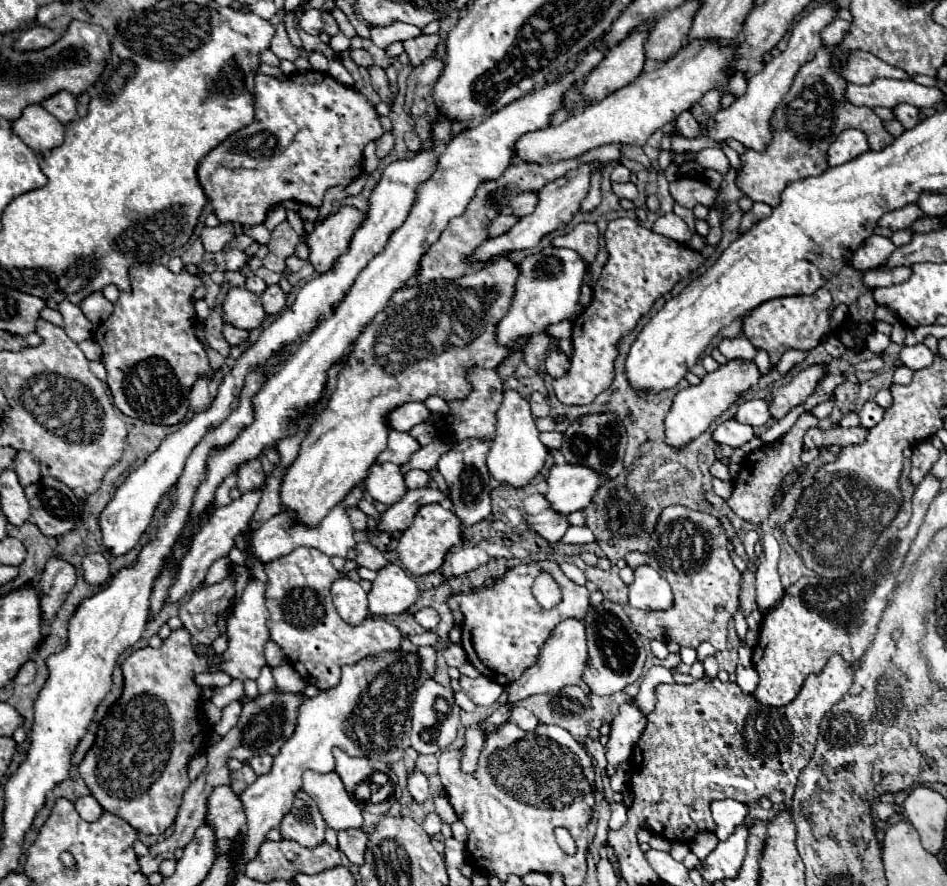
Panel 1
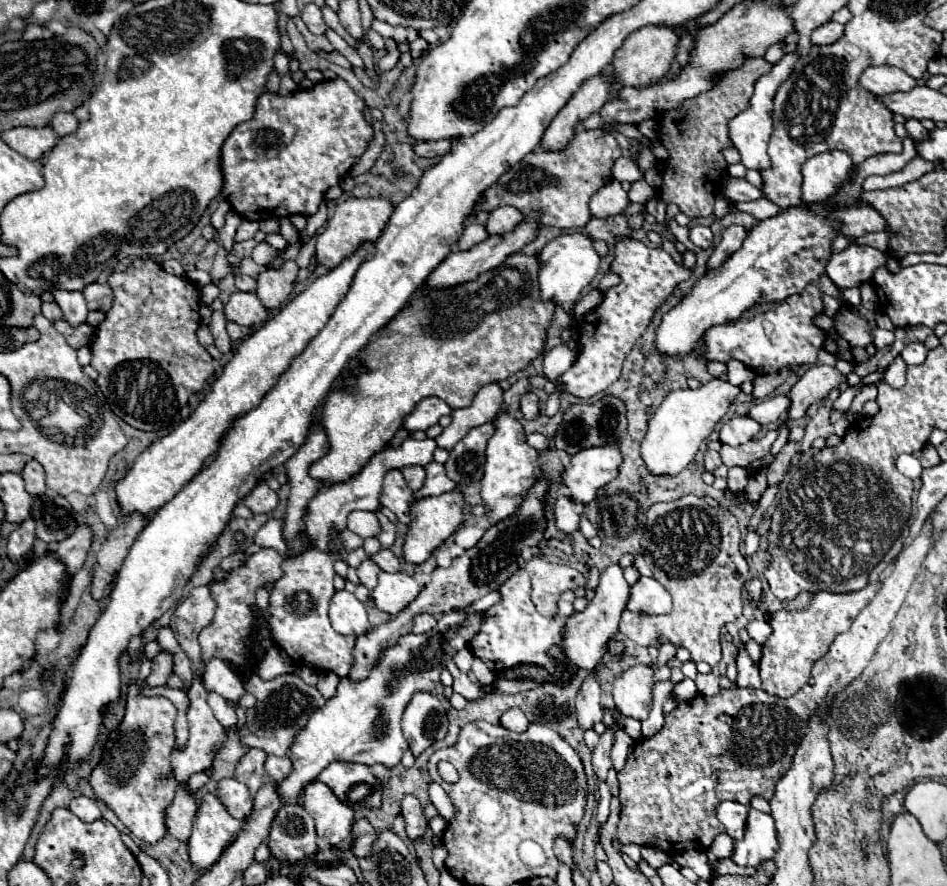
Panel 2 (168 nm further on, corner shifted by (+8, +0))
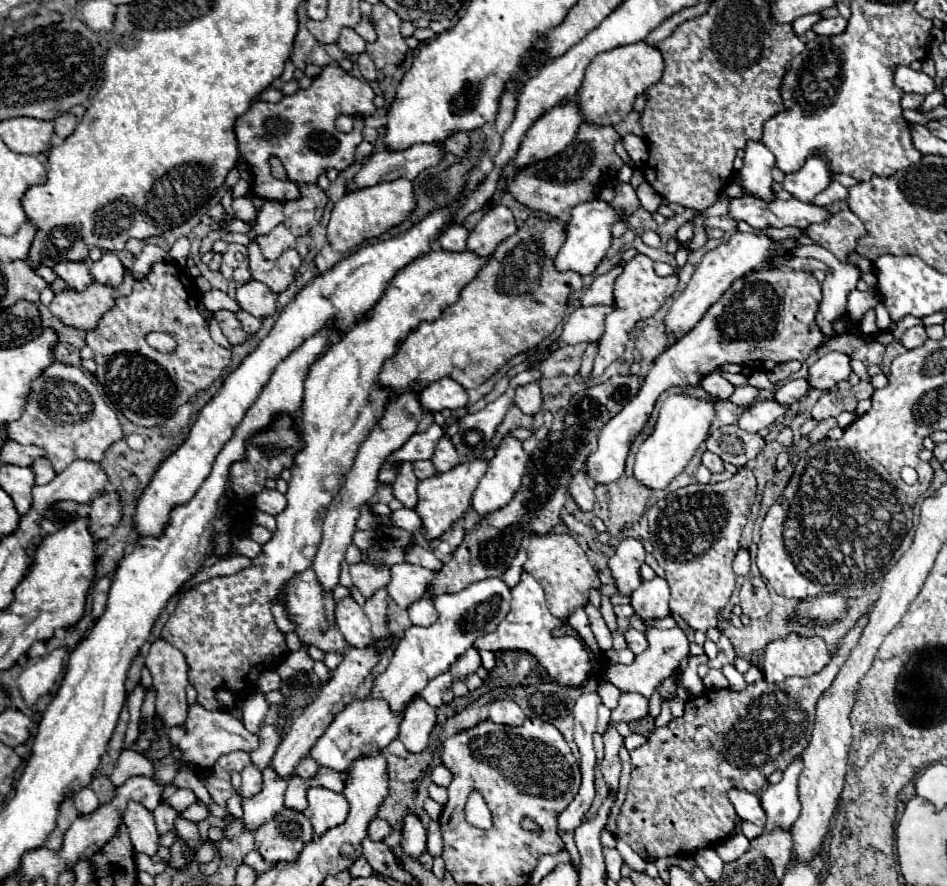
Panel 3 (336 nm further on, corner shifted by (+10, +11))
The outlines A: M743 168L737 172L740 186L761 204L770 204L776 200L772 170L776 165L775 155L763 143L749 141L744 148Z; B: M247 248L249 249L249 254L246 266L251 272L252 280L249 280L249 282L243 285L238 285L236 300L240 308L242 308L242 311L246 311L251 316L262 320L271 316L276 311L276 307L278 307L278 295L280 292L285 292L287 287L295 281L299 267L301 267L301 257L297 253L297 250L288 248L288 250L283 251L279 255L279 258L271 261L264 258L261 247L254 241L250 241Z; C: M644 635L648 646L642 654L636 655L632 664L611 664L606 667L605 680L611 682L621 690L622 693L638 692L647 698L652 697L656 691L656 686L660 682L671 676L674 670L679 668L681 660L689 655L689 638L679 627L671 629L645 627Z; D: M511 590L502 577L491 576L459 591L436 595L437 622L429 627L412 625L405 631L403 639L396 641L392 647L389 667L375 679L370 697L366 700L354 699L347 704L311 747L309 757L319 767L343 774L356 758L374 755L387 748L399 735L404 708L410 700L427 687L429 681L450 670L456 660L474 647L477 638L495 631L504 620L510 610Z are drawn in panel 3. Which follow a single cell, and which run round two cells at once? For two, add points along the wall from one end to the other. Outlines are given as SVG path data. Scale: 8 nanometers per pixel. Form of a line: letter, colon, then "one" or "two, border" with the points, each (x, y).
A: one
B: two, border (252, 280), (262, 281), (278, 294)
C: one
D: two, border (370, 697), (382, 697), (394, 711), (403, 711)

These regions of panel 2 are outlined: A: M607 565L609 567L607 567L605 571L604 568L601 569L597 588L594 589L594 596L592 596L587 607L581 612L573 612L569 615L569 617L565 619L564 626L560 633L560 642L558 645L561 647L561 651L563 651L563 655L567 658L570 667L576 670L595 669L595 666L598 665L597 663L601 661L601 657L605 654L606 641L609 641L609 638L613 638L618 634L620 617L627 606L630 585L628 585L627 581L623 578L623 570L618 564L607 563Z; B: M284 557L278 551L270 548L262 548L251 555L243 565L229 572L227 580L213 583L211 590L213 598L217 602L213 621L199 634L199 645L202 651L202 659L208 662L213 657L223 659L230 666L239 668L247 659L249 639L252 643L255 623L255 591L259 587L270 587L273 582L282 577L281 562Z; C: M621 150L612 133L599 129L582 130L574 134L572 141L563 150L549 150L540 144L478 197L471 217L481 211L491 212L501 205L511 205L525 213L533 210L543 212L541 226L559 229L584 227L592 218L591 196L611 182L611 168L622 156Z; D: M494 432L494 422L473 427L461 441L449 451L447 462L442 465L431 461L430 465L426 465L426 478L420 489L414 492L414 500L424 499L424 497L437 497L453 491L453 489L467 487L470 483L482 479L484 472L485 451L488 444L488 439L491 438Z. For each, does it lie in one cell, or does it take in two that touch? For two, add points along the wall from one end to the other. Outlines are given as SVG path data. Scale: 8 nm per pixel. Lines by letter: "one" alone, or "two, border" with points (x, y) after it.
A: one
B: one
C: one
D: two, border (444, 465), (445, 475), (457, 487)

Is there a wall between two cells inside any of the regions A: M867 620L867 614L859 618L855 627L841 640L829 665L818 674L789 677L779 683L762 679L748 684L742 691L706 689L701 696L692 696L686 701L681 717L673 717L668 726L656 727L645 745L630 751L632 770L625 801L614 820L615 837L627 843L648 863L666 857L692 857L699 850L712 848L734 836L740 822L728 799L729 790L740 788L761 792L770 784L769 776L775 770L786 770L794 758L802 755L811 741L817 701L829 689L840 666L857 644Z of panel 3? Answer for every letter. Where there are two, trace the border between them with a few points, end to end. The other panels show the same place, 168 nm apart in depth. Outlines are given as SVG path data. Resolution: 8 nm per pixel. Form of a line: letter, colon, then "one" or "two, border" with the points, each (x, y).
A: one

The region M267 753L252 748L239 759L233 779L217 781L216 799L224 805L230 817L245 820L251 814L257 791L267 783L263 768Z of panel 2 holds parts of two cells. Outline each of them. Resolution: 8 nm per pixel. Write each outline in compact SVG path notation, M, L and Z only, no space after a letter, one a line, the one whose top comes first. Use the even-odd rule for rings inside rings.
M252 748L239 759L233 773L233 779L245 784L249 795L255 798L257 791L267 783L265 770L263 768L267 753L261 749Z
M221 779L217 781L216 799L224 805L230 817L245 820L251 814L253 800L245 784L237 779Z

